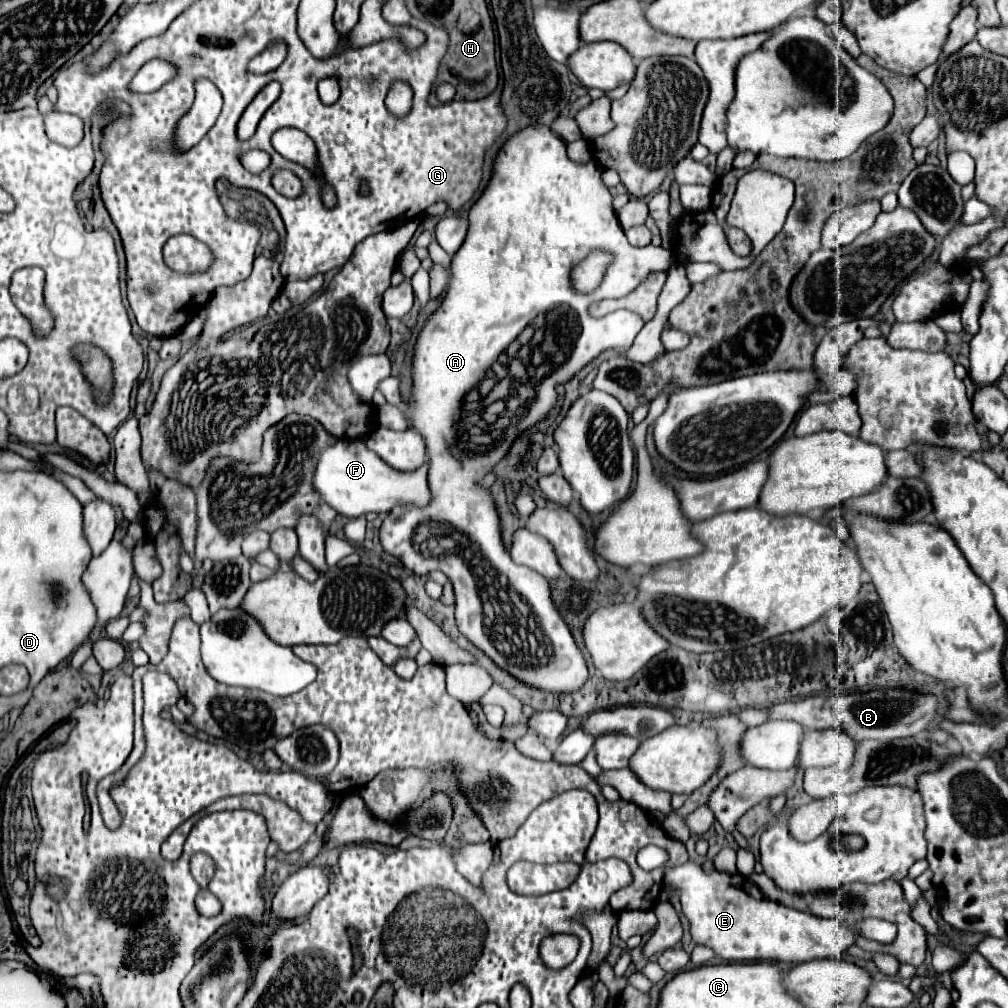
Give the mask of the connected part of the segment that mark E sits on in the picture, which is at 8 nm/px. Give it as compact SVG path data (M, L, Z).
M688 861L686 865L668 867L664 871L664 883L670 887L670 895L678 895L682 903L682 911L690 921L692 941L698 945L708 945L715 952L717 962L734 961L774 961L782 965L796 965L812 959L838 959L842 951L854 945L856 935L864 935L866 939L874 939L880 943L889 944L896 939L896 925L882 919L862 919L856 927L848 929L834 919L818 919L814 915L806 915L782 903L766 899L758 887L743 875L728 873L704 873L698 863Z

